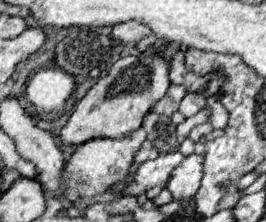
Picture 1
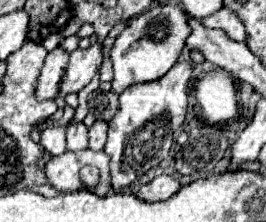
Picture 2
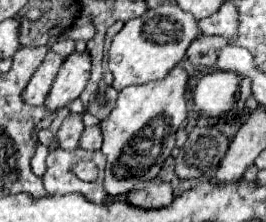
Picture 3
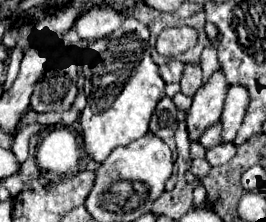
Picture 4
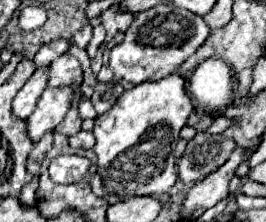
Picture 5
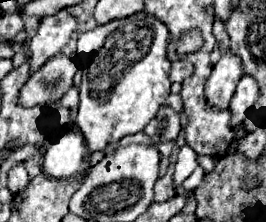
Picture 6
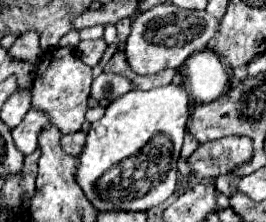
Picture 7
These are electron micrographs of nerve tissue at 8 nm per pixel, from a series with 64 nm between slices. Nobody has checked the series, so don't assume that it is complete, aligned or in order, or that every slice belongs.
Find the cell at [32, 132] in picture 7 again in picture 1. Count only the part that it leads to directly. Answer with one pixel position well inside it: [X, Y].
[150, 173]

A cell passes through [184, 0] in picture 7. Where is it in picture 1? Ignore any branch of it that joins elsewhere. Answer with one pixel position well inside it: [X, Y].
[23, 201]

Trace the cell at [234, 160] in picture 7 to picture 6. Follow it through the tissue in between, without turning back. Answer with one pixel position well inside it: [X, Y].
[46, 85]

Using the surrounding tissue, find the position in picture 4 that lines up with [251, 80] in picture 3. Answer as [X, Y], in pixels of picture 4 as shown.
[27, 171]

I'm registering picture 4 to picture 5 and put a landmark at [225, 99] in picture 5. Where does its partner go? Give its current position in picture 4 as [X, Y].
[47, 146]

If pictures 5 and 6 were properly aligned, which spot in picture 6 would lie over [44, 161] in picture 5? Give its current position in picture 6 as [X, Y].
[210, 44]

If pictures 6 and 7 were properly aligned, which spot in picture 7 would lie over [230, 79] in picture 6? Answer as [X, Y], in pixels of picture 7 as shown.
[32, 123]

